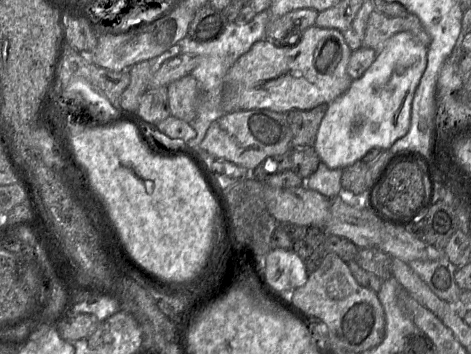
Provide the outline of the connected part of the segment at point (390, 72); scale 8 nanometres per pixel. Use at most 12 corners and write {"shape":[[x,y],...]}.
{"shape":[[393,35],[328,104],[314,150],[330,169],[410,127],[427,47]]}

